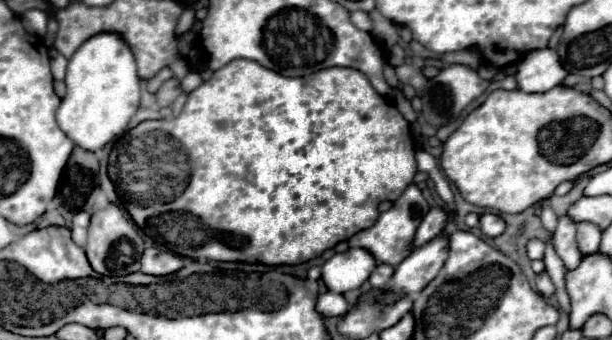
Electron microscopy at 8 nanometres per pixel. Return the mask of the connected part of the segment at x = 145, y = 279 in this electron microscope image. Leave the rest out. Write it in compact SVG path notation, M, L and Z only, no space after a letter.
M131 273L131 275L125 275L127 281L125 283L131 283L131 285L149 285L149 283L155 283L159 279L165 279L165 277L151 277L151 275L145 275L145 273Z

